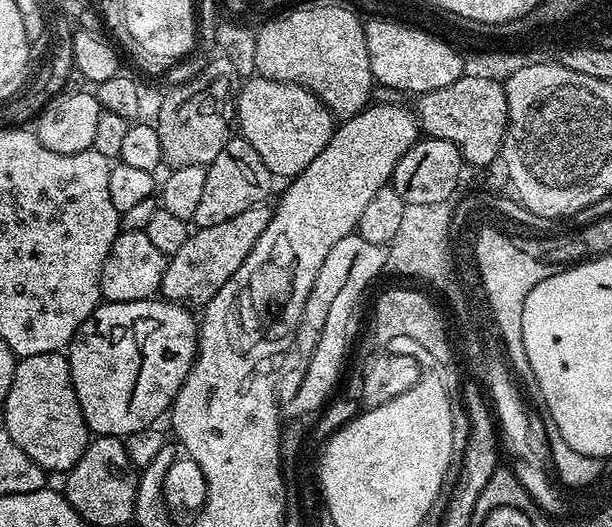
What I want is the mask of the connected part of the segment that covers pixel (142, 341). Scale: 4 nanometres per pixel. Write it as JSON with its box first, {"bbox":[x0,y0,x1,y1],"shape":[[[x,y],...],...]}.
{"bbox":[66,297,197,437],"shape":[[[152,297],[128,303],[100,302],[81,324],[66,352],[71,366],[73,389],[83,410],[88,432],[96,436],[126,437],[152,426],[168,414],[171,402],[183,388],[195,363],[197,350],[197,319],[186,306],[162,297]]]}

